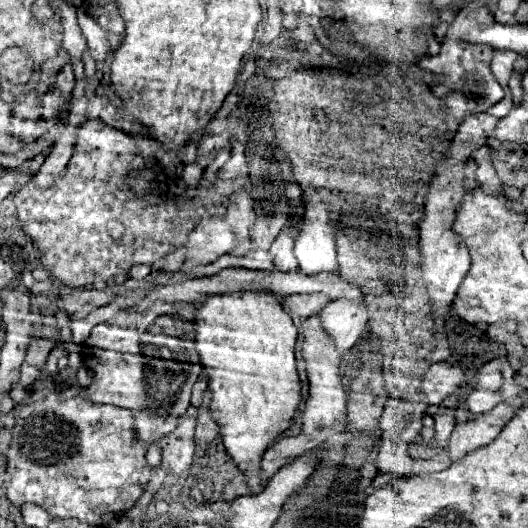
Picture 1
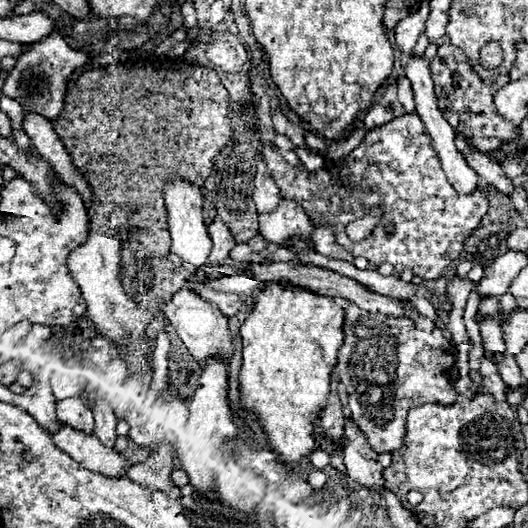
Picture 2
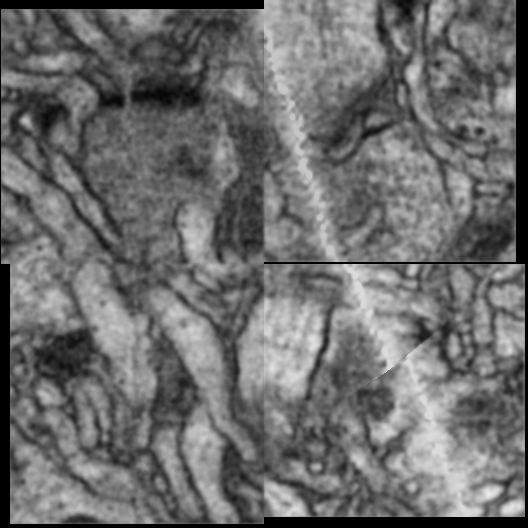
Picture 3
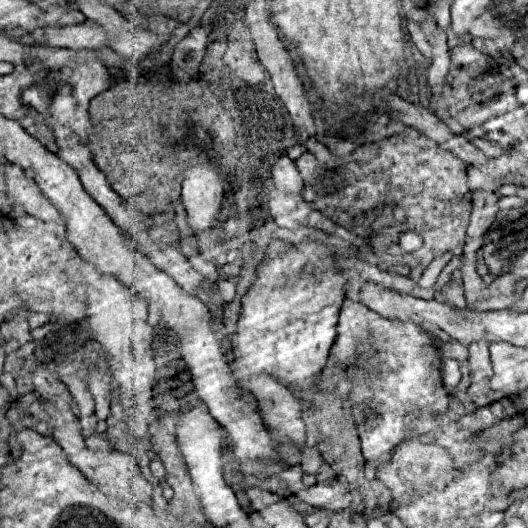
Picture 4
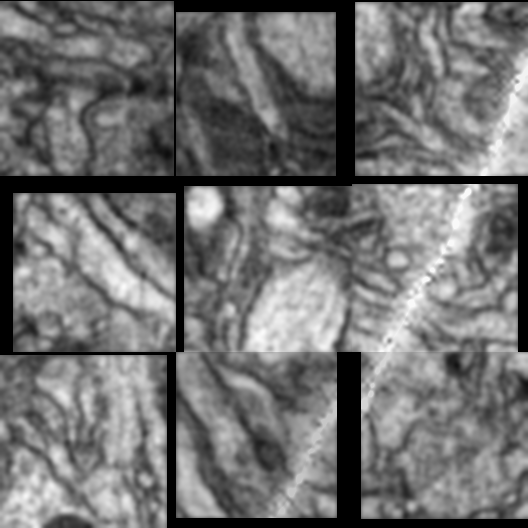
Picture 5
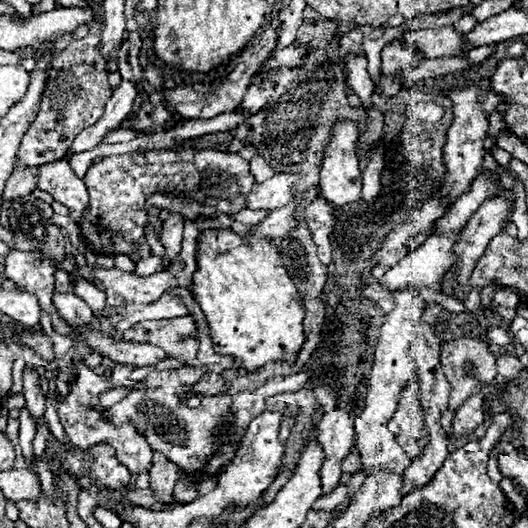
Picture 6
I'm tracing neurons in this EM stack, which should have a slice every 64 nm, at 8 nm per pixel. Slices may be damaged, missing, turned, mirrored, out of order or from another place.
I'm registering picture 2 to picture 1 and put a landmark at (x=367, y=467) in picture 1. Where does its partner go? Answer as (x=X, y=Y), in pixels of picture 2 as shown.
(x=182, y=473)

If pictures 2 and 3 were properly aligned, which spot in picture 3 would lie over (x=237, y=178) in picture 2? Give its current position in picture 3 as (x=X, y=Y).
(x=253, y=209)

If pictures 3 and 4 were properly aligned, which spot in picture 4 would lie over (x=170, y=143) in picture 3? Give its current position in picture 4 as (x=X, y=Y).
(x=176, y=118)

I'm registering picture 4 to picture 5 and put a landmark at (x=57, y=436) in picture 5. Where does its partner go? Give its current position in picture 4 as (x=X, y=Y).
(x=71, y=424)

